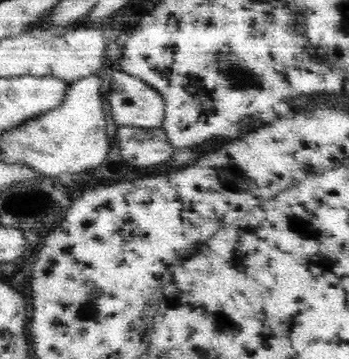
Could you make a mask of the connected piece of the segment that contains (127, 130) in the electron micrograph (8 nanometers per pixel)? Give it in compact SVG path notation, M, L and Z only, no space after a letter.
M124 126L115 131L117 146L125 162L133 166L157 166L173 156L176 148L169 143L167 133L162 127L142 129L141 127Z

